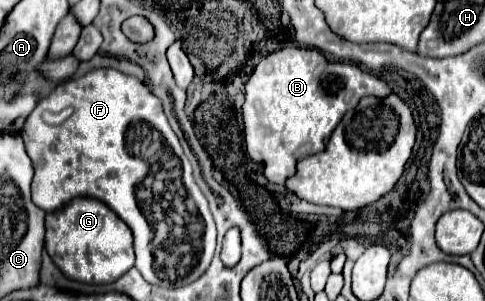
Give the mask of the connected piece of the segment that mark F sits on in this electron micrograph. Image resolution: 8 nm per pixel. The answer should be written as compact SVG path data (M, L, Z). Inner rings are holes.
M95 69L89 71L83 77L67 79L59 83L47 97L43 97L37 107L31 111L31 115L25 121L25 127L21 131L21 137L25 141L27 153L33 161L35 177L31 183L31 193L33 193L33 203L41 207L45 213L53 213L63 209L67 201L75 197L95 197L97 201L103 201L113 209L133 231L135 237L135 267L143 275L145 281L153 285L161 285L163 281L155 275L153 271L153 247L151 247L151 227L147 219L143 217L137 201L135 201L135 187L145 179L149 173L149 165L139 159L139 149L143 131L135 131L137 123L147 123L155 131L159 131L165 139L165 143L171 147L171 151L179 157L181 161L181 171L183 171L183 185L187 187L189 197L193 199L199 217L205 223L205 233L203 233L203 251L199 255L199 263L195 267L195 277L191 281L199 279L205 269L209 267L213 253L215 253L215 221L211 217L209 205L205 195L199 191L199 187L193 181L191 175L191 165L187 157L181 151L179 139L173 133L171 125L167 123L167 117L163 113L161 101L143 85L143 81L123 75L117 69ZM63 107L73 107L73 115L63 123L63 125L47 125L41 115L43 111L55 111L59 113ZM133 127L133 137L127 139L125 147L125 135Z

